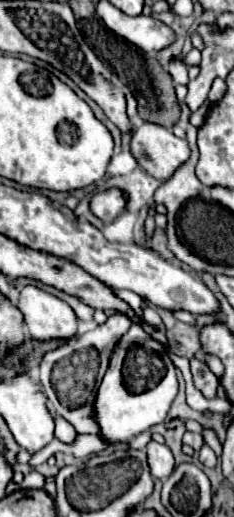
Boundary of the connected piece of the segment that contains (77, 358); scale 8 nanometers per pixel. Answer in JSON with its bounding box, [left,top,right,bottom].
[41,313,131,433]

